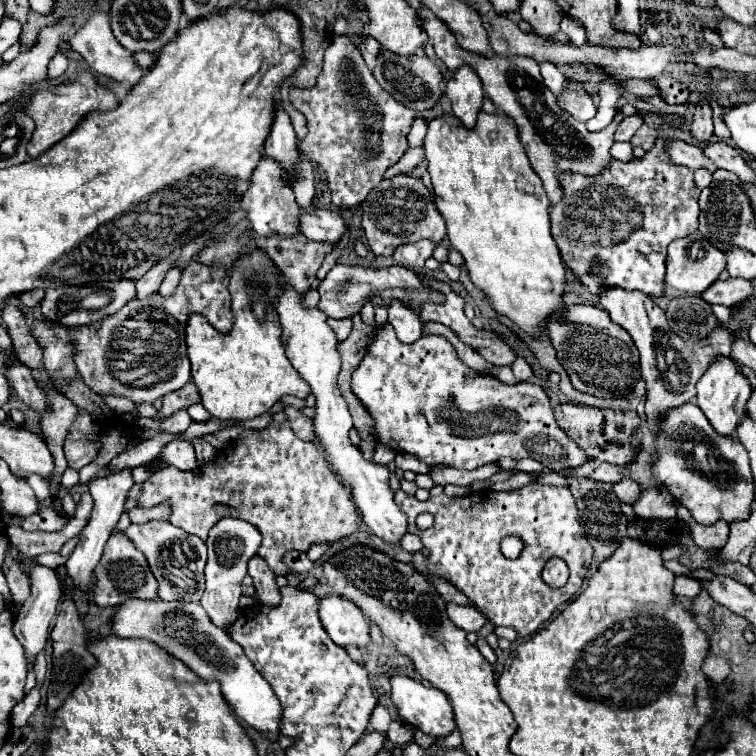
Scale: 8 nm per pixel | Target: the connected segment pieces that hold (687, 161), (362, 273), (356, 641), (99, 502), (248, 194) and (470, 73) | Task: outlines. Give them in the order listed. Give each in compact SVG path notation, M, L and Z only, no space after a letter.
M670 138L668 144L666 144L666 154L672 158L674 164L680 164L680 166L688 166L692 170L698 170L698 168L706 168L710 172L716 170L714 164L710 164L710 160L706 160L704 152L700 146L694 146L694 144L686 144L682 140L674 140Z
M336 264L328 276L320 282L318 292L320 292L320 304L318 308L322 308L324 314L332 316L334 319L343 319L352 317L362 310L362 306L366 304L366 298L374 298L376 294L388 290L388 288L414 288L420 292L428 292L428 286L424 286L420 282L420 278L402 268L402 266L390 266L390 268L362 268L362 266L346 266L346 264Z
M326 596L318 602L318 616L328 636L338 646L366 646L370 642L370 626L362 610L342 596Z
M124 470L124 472L116 472L116 474L110 474L110 476L104 476L104 478L94 478L90 482L90 494L94 498L94 510L92 510L92 518L90 522L86 524L86 528L80 532L80 542L76 546L76 550L72 552L72 556L68 558L66 562L66 568L68 568L68 574L72 576L76 588L86 588L92 580L92 572L102 556L102 550L104 550L104 544L106 540L110 538L118 518L122 516L124 512L124 502L126 502L126 494L128 490L132 488L132 472L130 470Z
M262 156L254 174L250 176L250 188L240 198L240 208L246 212L246 220L258 238L266 238L270 234L294 236L298 234L298 204L294 200L294 192L282 178L282 168L270 156Z
M468 66L458 68L446 84L446 96L450 98L454 116L466 128L474 128L476 116L478 116L478 112L482 108L482 100L484 100L484 92L482 92L478 74L474 70L470 70Z

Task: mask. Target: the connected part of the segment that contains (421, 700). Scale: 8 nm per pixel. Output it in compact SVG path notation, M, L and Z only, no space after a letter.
M404 674L392 676L390 684L392 684L390 698L392 698L392 702L394 702L396 710L398 710L398 716L404 722L408 722L414 728L420 728L422 732L426 732L430 736L436 736L436 738L444 738L444 736L448 736L456 728L450 700L438 688L426 688L422 682L414 680L410 676L404 676Z

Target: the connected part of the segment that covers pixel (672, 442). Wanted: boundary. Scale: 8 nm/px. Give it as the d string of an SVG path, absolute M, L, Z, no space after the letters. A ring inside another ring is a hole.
M682 404L668 412L656 436L656 462L652 472L662 486L676 498L678 504L686 506L698 524L714 524L726 520L746 520L754 504L754 480L748 466L748 454L744 446L714 432L702 410L694 404ZM702 446L710 450L708 462L694 462L694 448Z

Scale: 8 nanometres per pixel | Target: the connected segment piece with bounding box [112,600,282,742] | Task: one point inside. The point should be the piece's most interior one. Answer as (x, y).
(183, 628)

